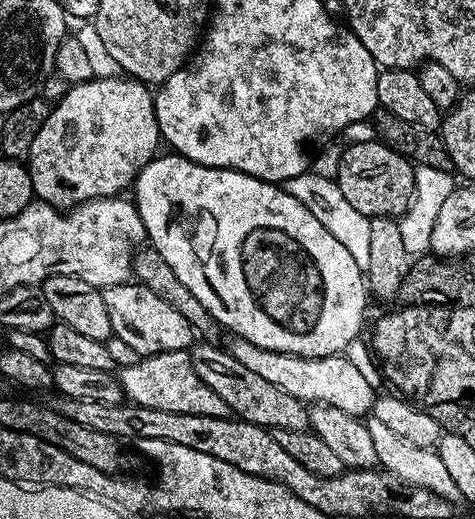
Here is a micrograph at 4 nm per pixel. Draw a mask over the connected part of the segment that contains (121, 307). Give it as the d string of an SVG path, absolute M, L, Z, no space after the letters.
M129 280L117 286L103 287L102 293L106 300L106 313L110 315L113 335L123 343L130 344L140 355L188 350L193 345L194 331L190 320L186 320L186 316L182 316L178 308L166 304L166 300L154 296L150 288Z

